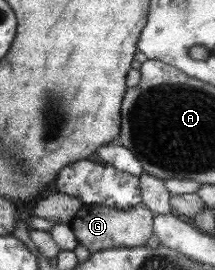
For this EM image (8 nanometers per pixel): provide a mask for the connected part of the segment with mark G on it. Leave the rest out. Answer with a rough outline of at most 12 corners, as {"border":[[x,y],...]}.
{"border":[[84,205],[69,224],[91,254],[145,246],[154,215]]}

